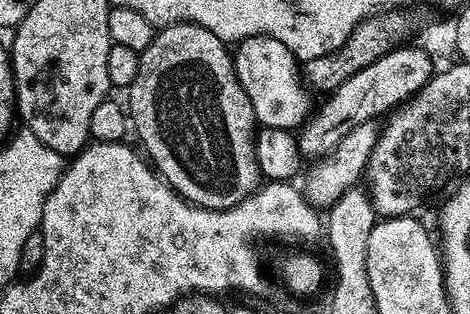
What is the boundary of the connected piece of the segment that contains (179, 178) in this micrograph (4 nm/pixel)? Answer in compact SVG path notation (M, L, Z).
M169 24L153 35L150 46L139 53L137 77L127 89L126 108L134 136L144 143L143 151L153 168L179 196L198 208L232 208L261 187L254 143L258 125L254 106L236 80L233 57L225 41L201 24Z

